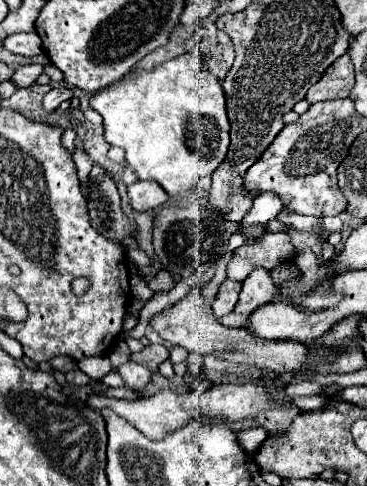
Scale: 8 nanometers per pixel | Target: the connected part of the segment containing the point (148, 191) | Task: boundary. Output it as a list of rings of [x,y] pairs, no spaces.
[[[139,180],[131,184],[127,190],[129,190],[131,206],[135,210],[155,210],[165,202],[169,202],[167,192],[163,192],[163,188],[155,180]]]

